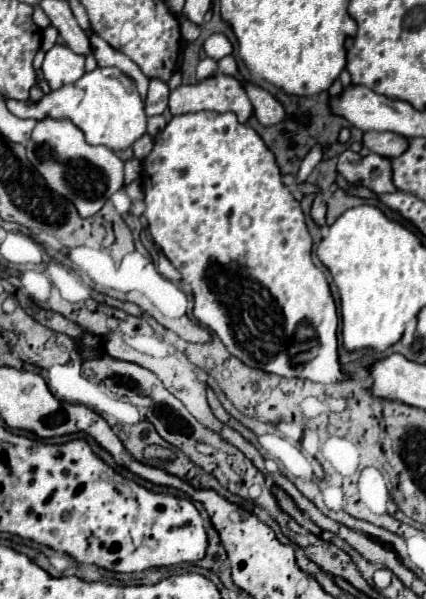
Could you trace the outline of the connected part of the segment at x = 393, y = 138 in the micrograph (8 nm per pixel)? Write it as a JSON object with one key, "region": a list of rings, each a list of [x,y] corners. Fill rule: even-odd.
{"region":[[[368,131],[364,133],[364,145],[372,153],[384,155],[384,157],[400,157],[408,149],[408,139],[398,135],[398,133],[378,133],[378,131]]]}

